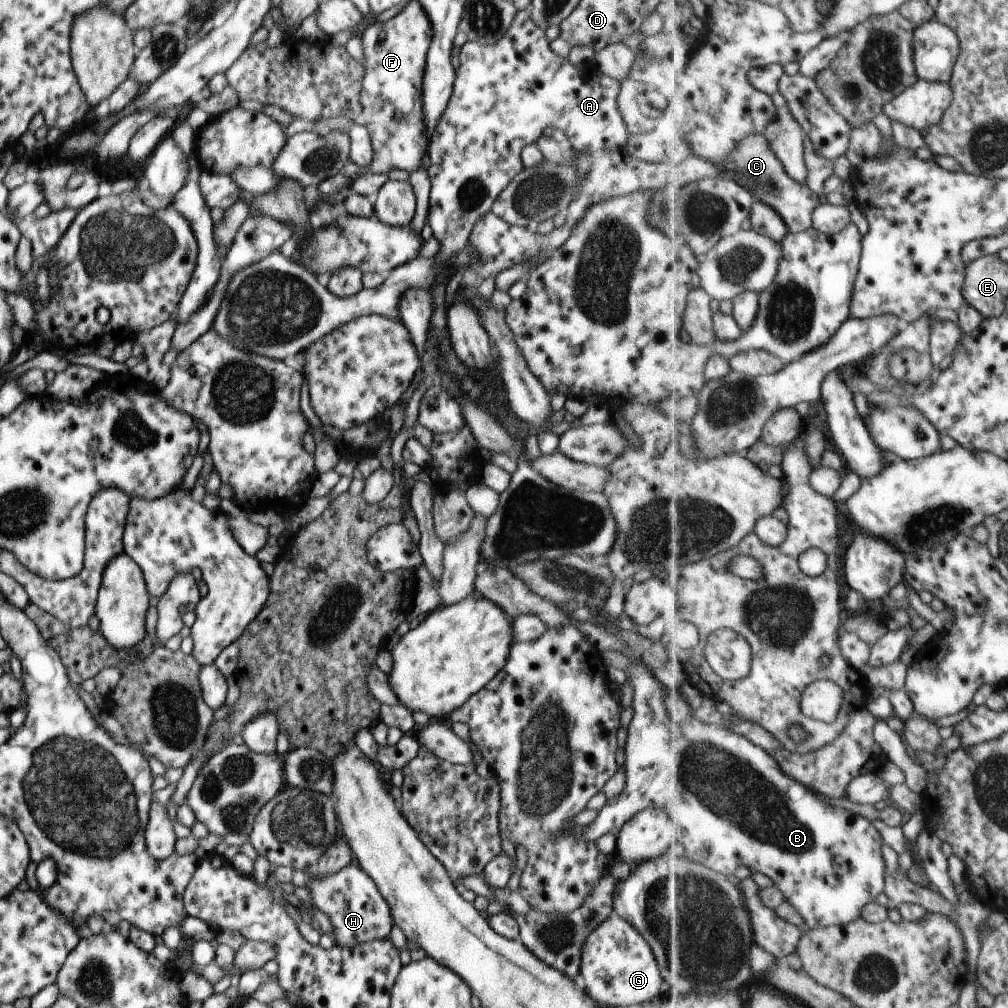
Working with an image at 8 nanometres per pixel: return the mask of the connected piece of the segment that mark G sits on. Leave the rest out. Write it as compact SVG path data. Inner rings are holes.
M615 914L588 932L578 965L584 990L599 1007L653 1005L664 995L663 980L649 945L633 926Z

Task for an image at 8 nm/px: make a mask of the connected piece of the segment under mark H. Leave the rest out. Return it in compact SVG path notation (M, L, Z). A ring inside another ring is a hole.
M355 862L349 863L324 879L317 879L314 874L315 866L313 865L292 871L290 882L293 886L304 887L308 892L311 892L315 906L329 919L335 945L352 947L364 942L388 939L393 926L389 907L373 881ZM306 873L310 875L309 881L305 879Z

